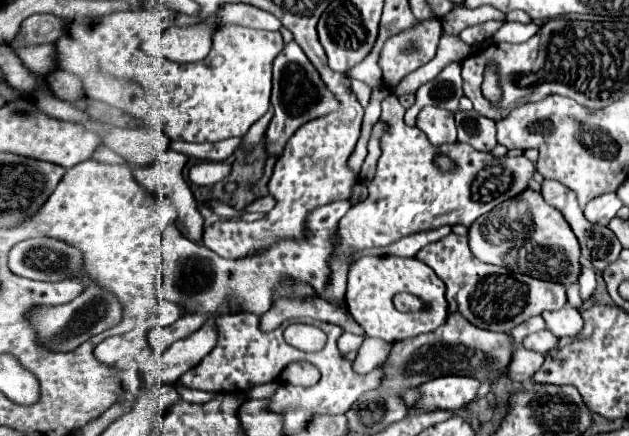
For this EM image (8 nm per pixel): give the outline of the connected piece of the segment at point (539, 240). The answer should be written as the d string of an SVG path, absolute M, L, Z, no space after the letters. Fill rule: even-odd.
M524 190L520 196L504 202L494 212L492 218L496 220L490 220L490 230L488 230L488 220L480 224L478 222L472 224L468 230L470 250L478 260L486 264L504 266L512 272L530 274L534 278L554 280L564 286L570 286L572 282L578 280L580 274L578 240L570 224L562 216L562 212L546 204L540 192L534 190L534 194L530 194ZM518 206L522 208L518 210Z

